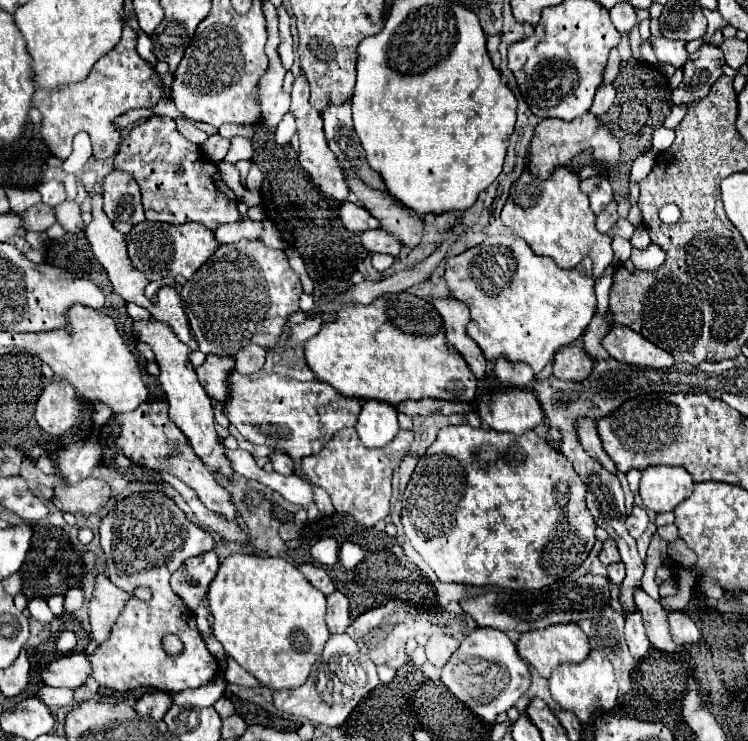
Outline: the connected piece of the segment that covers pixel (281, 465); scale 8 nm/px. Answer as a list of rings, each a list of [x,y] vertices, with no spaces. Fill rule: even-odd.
[[[274,451],[274,453],[270,455],[270,461],[272,461],[272,465],[274,465],[274,471],[278,471],[278,473],[282,473],[282,475],[292,475],[292,473],[294,473],[292,459],[290,459],[286,453]]]

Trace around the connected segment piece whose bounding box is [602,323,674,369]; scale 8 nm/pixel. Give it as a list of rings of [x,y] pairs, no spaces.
[[[614,323],[610,327],[608,335],[602,339],[602,345],[610,353],[610,357],[614,357],[616,361],[622,361],[622,363],[644,365],[644,367],[652,367],[652,369],[674,365],[674,359],[664,349],[656,347],[640,333],[628,329],[628,327],[622,327],[618,323]]]

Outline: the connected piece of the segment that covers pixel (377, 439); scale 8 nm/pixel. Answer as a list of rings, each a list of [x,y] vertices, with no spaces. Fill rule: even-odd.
[[[366,399],[356,423],[360,441],[366,447],[384,447],[398,433],[398,411],[384,401]]]

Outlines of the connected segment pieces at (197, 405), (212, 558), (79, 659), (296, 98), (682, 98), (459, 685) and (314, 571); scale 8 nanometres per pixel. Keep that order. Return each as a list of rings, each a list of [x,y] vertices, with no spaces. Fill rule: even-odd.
[[[152,319],[152,321],[134,321],[134,335],[138,341],[144,341],[152,347],[156,355],[156,363],[160,365],[160,383],[166,393],[166,399],[170,403],[170,419],[184,431],[184,435],[190,439],[196,455],[214,471],[222,473],[224,477],[232,477],[234,469],[230,461],[224,457],[222,447],[218,445],[218,435],[214,431],[214,415],[212,415],[212,401],[206,395],[204,387],[200,385],[196,371],[188,359],[190,349],[170,331],[168,325]]]
[[[208,551],[204,555],[184,561],[182,567],[172,575],[172,589],[188,605],[188,609],[194,611],[204,599],[210,581],[216,577],[218,565],[220,563],[216,553]]]
[[[72,653],[66,657],[60,657],[46,665],[42,671],[42,679],[50,687],[68,687],[78,689],[88,683],[92,677],[92,665],[86,653]]]
[[[300,75],[296,81],[294,81],[294,87],[292,87],[292,105],[290,105],[290,111],[294,113],[296,117],[296,125],[298,125],[298,139],[300,139],[300,151],[298,151],[298,161],[300,165],[306,169],[306,173],[310,175],[310,179],[314,181],[314,185],[330,195],[332,199],[336,201],[346,201],[350,189],[348,189],[348,183],[344,181],[344,173],[334,157],[334,153],[328,149],[326,145],[326,137],[324,137],[324,129],[322,129],[322,115],[320,111],[312,109],[312,105],[308,103],[308,81],[304,81],[304,77]]]
[[[704,43],[696,53],[692,53],[684,65],[684,79],[672,91],[672,107],[692,105],[704,99],[714,81],[722,75],[724,55],[718,47]]]
[[[478,627],[462,641],[458,651],[444,665],[442,681],[476,715],[480,715],[486,723],[494,723],[498,713],[514,707],[516,701],[528,691],[530,671],[504,631]]]
[[[304,563],[304,565],[300,565],[298,569],[300,569],[300,571],[304,573],[304,577],[306,577],[316,589],[320,589],[324,595],[330,595],[330,593],[334,591],[334,583],[332,583],[332,579],[328,577],[328,573],[326,573],[322,567],[312,565],[312,563]]]

